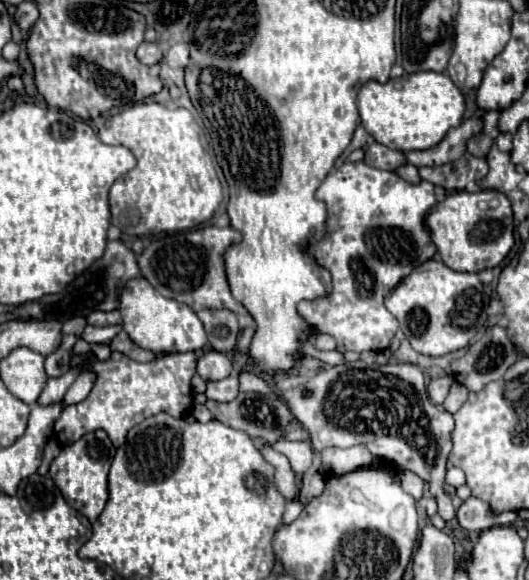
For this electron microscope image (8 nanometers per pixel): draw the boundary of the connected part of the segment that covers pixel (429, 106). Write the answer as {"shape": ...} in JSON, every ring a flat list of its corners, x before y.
{"shape":[[415,72,391,78,385,84,369,80,357,94,363,128,383,146,399,152,427,150,439,144,451,128,463,122,465,98,453,80,439,72]]}

